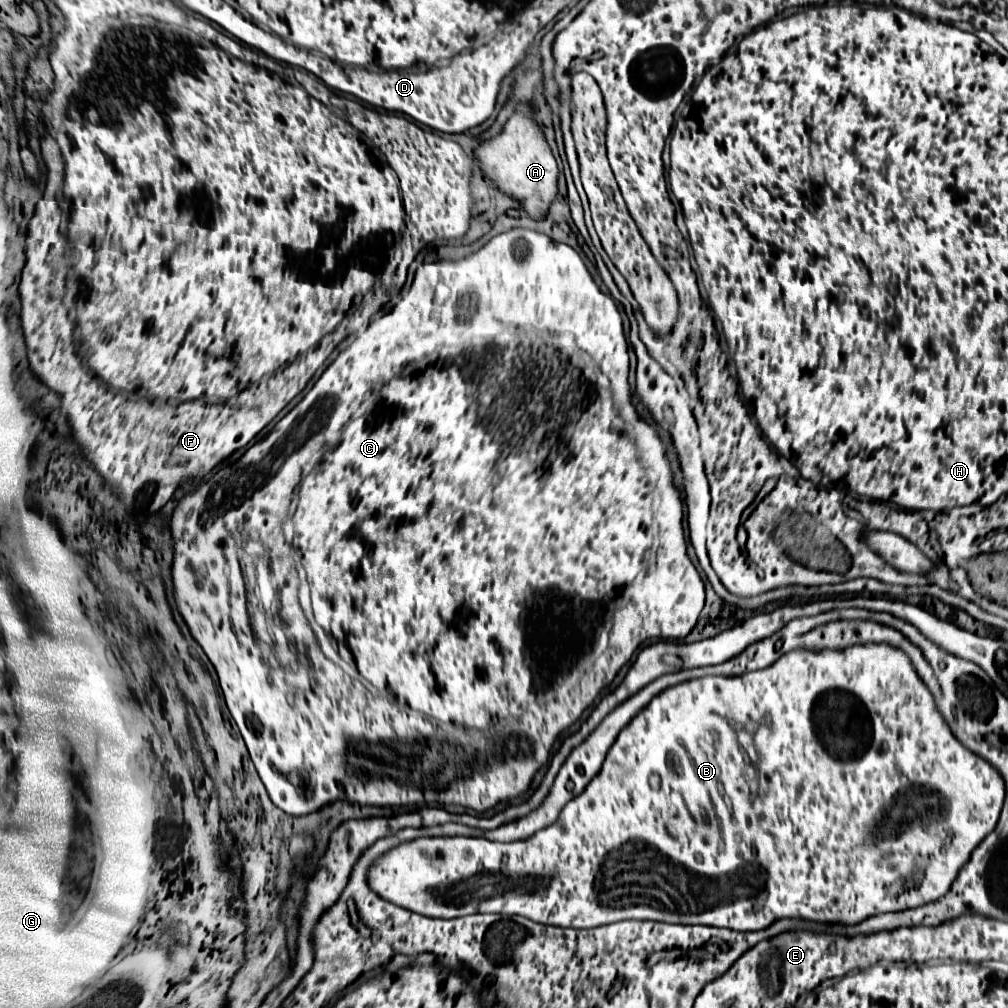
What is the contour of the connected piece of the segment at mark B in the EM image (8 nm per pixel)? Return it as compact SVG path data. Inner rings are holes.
M862 644L862 646L844 648L844 650L820 650L820 652L798 648L794 652L784 654L780 660L776 660L772 666L764 670L756 670L742 676L704 676L704 678L676 684L660 692L618 734L614 746L610 748L604 760L602 770L586 786L586 790L562 808L558 820L552 826L532 834L530 838L508 842L508 844L490 842L486 838L464 838L464 836L418 838L418 840L402 842L400 846L388 850L378 860L374 860L374 864L370 864L368 868L366 878L368 878L370 890L382 896L384 900L430 918L458 918L458 916L478 914L478 912L482 914L498 912L508 916L518 914L540 924L564 926L564 928L596 928L596 926L620 922L620 920L654 920L654 922L670 922L670 924L716 926L716 928L730 928L738 932L756 932L756 930L768 928L770 924L774 924L774 920L780 920L780 918L804 918L820 924L830 922L830 924L848 926L848 924L860 924L862 920L876 914L902 912L942 898L950 890L952 880L958 876L960 868L968 862L972 850L996 826L1002 804L1004 804L1004 780L1000 772L990 762L976 756L956 740L950 726L938 712L928 686L920 680L910 658L900 648L894 648L890 644ZM726 720L756 722L758 742L756 738L752 740L752 732L736 730ZM818 728L828 728L828 746L822 742ZM754 744L762 756L758 764L758 798L762 800L764 824L768 822L766 814L770 814L768 834L774 840L772 846L764 842L764 832L758 822L758 810L752 804L752 794L748 786L748 780L755 774L751 757L758 757ZM908 788L910 788L910 800L906 802L900 800L902 802L900 818L894 826L890 816L890 802L894 800L896 804L900 790L908 792ZM742 846L748 846L750 854L738 854L734 858L726 856L726 854L736 854L738 850L742 850Z

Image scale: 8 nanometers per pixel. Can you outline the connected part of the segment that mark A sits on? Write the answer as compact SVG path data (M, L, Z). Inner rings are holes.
M520 102L504 124L502 132L474 148L474 158L480 162L484 176L488 180L494 180L494 186L500 192L506 192L506 196L522 204L526 216L530 216L532 220L546 218L548 208L558 194L558 164L552 156L542 128L534 122L532 108L528 104Z

